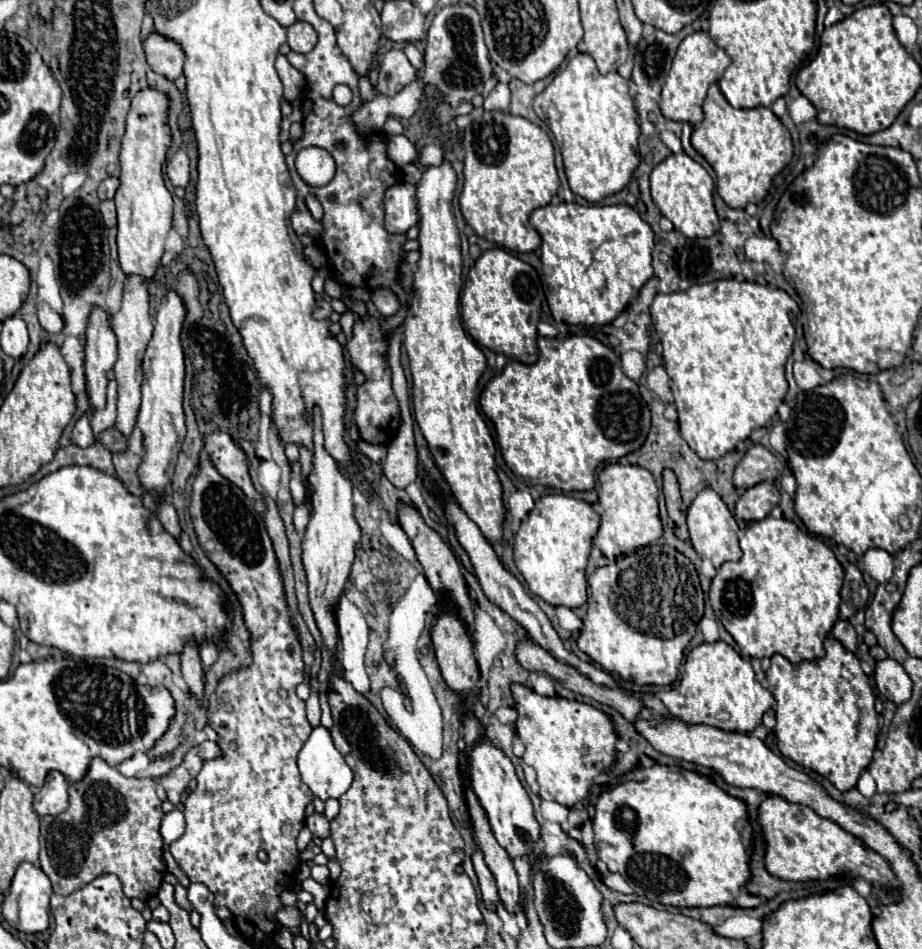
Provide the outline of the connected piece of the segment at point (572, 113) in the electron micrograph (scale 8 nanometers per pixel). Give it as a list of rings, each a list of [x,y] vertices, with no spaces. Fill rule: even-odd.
[[[576,54],[562,70],[556,72],[554,80],[544,88],[544,92],[540,92],[534,98],[534,110],[538,116],[546,120],[555,141],[560,144],[568,184],[574,194],[580,194],[588,202],[600,202],[602,198],[620,192],[630,182],[630,176],[640,162],[638,154],[640,126],[630,96],[628,80],[624,80],[618,72],[602,76],[588,54]],[[552,106],[556,108],[556,118],[548,116],[548,108]]]

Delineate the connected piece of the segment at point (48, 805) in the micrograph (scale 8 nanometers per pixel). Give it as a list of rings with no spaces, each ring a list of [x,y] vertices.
[[[50,772],[46,784],[34,796],[38,816],[56,816],[68,808],[68,780],[60,772]]]

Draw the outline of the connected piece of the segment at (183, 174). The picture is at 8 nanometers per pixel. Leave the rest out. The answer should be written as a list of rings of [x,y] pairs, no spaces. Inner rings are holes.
[[[178,150],[166,166],[166,174],[174,186],[188,186],[190,182],[190,160],[184,150]]]

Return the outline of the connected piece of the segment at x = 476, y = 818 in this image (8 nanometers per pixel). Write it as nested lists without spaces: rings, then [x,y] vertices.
[[[466,786],[464,794],[468,800],[468,812],[470,812],[470,820],[472,820],[472,826],[476,832],[476,840],[478,840],[476,844],[482,850],[484,860],[498,882],[498,896],[508,912],[518,912],[524,908],[524,904],[520,902],[520,884],[518,884],[518,874],[514,870],[514,864],[512,864],[508,852],[504,852],[504,848],[494,838],[494,834],[488,826],[486,812],[480,806],[474,792]]]

